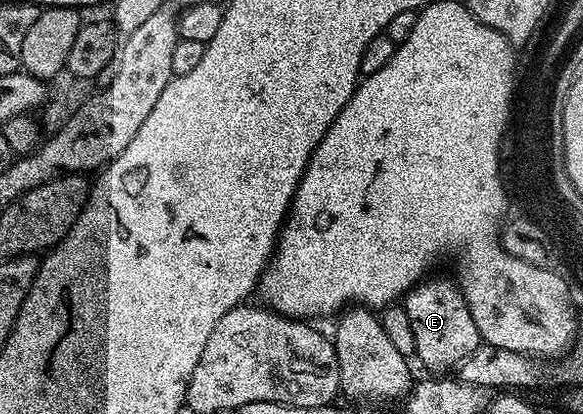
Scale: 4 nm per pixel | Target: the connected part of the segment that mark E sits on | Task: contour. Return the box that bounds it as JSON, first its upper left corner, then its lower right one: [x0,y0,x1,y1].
[404,275,483,374]

